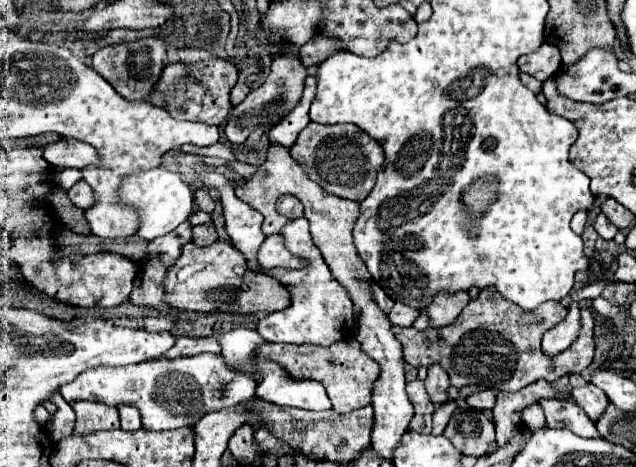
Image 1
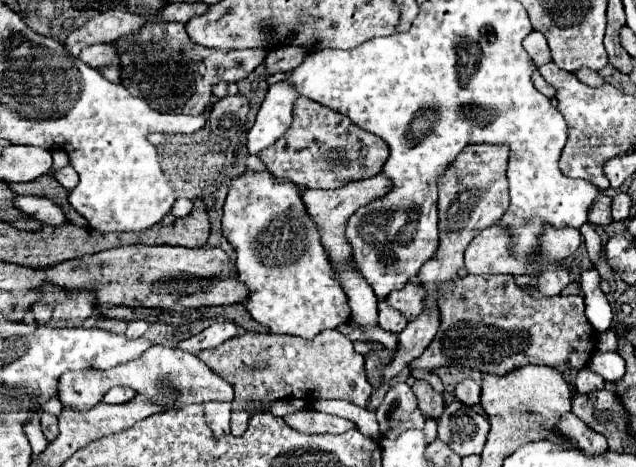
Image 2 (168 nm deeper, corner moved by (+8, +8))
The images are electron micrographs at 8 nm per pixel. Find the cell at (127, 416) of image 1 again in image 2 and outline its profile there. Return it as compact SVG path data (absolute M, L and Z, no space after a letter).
M116 386L102 400L108 402L108 404L122 404L122 402L126 402L130 398L134 398L134 390L130 386Z

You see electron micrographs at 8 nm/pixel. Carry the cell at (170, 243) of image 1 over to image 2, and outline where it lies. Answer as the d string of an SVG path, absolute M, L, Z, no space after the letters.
M134 320L134 322L130 322L130 324L128 324L128 328L126 328L124 336L126 336L128 340L140 338L148 326L150 326L150 324L148 324L148 322L144 322L144 320Z

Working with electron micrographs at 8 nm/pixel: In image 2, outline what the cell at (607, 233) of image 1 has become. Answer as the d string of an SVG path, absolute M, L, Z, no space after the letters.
M598 194L596 202L590 208L588 222L596 224L596 226L608 226L608 224L614 222L614 218L612 218L612 198L610 196Z

